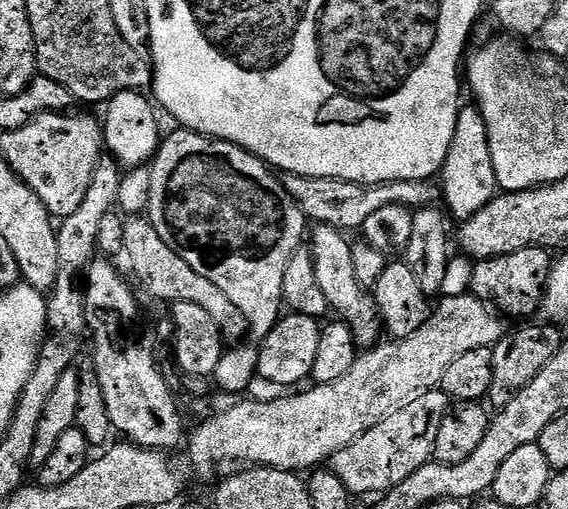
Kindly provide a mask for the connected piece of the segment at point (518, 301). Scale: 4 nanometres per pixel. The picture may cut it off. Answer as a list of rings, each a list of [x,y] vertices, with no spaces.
[[[525,248],[516,250],[516,254],[480,260],[474,265],[470,292],[497,309],[503,317],[526,316],[533,308],[535,311],[542,295],[546,293],[551,267],[551,253],[544,248]]]

